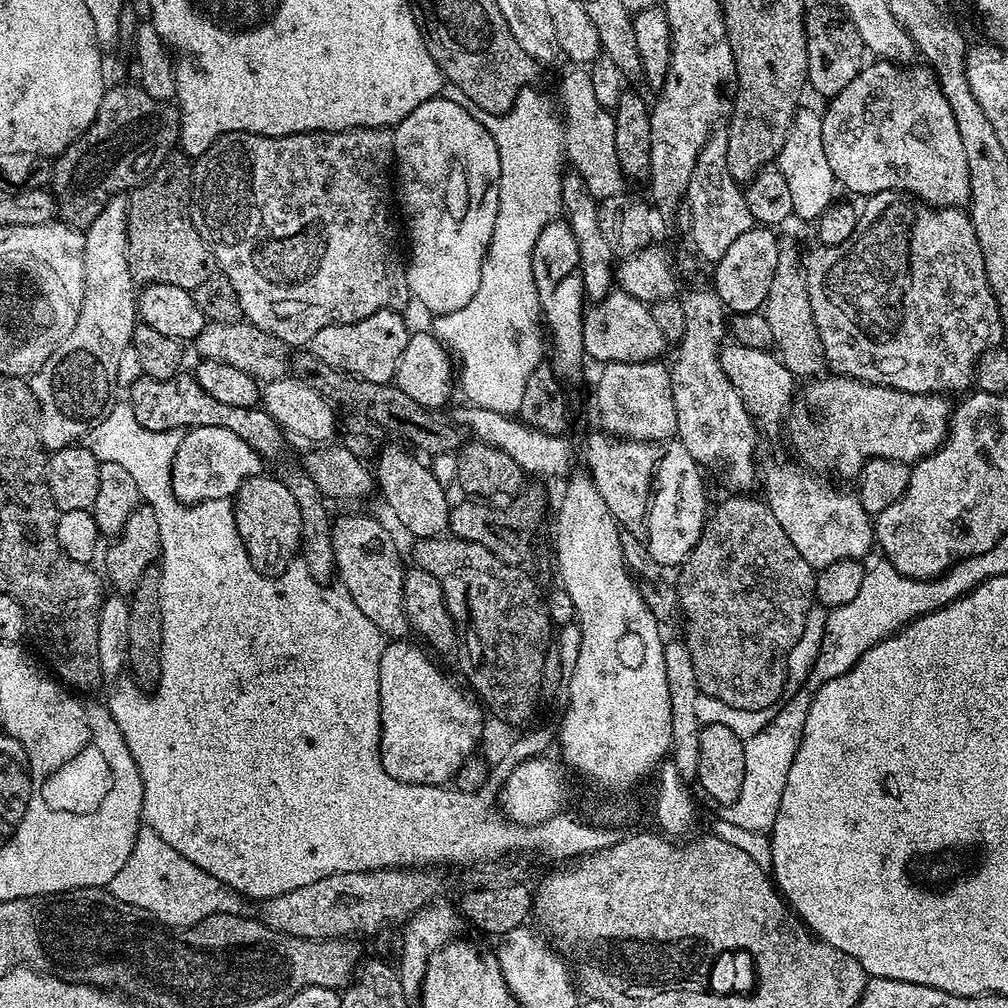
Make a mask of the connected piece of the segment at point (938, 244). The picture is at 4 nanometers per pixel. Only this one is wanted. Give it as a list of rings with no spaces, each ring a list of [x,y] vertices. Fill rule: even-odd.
[[[879,192],[867,197],[859,209],[858,226],[854,226],[854,234],[841,244],[825,244],[816,246],[812,257],[806,260],[807,287],[814,322],[817,323],[825,350],[827,367],[841,376],[853,376],[855,380],[864,380],[868,384],[881,384],[894,390],[902,390],[910,394],[964,394],[973,387],[976,364],[983,352],[991,348],[1001,347],[1006,334],[1002,330],[1002,314],[998,310],[998,302],[994,298],[994,290],[990,290],[990,282],[986,278],[986,262],[982,258],[982,246],[978,246],[978,234],[974,234],[972,217],[963,207],[933,208],[925,200],[911,196],[909,192]]]

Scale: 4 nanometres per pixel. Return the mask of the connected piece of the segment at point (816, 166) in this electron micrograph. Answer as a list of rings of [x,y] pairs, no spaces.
[[[800,108],[792,119],[790,130],[786,134],[786,142],[782,146],[778,163],[782,175],[790,186],[790,206],[795,219],[814,222],[819,219],[825,209],[834,202],[832,196],[838,192],[834,174],[830,170],[830,162],[826,162],[826,149],[822,147],[821,115]]]

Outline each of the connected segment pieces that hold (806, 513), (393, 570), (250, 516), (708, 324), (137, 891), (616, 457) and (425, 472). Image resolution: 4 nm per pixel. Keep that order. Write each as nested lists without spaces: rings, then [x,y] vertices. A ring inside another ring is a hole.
[[[768,460],[762,464],[763,499],[769,510],[786,530],[794,550],[810,562],[814,570],[839,560],[860,560],[874,548],[874,520],[862,506],[859,495],[843,492],[819,471],[803,463]]]
[[[336,516],[332,526],[332,541],[336,551],[336,576],[343,588],[354,598],[354,606],[378,626],[388,638],[409,635],[404,613],[404,573],[406,564],[400,561],[396,540],[388,528],[372,516]]]
[[[261,474],[248,476],[234,497],[238,534],[253,568],[264,576],[276,576],[297,559],[302,538],[302,514],[283,479]]]
[[[704,282],[704,284],[696,284],[693,288],[688,288],[682,292],[682,303],[684,309],[684,336],[678,342],[680,348],[676,352],[676,361],[670,364],[670,386],[672,387],[672,397],[674,398],[674,414],[678,414],[678,426],[676,427],[676,436],[682,442],[682,446],[686,446],[686,450],[690,450],[690,458],[694,458],[697,464],[701,466],[707,466],[709,464],[712,468],[721,468],[724,471],[724,480],[729,484],[731,491],[736,494],[744,494],[749,491],[748,488],[752,483],[757,483],[758,480],[758,464],[752,461],[752,447],[756,444],[756,428],[752,415],[748,412],[748,407],[744,405],[744,397],[739,390],[730,382],[730,378],[726,378],[726,374],[722,370],[720,365],[720,353],[718,351],[718,345],[725,339],[726,336],[726,309],[723,304],[720,303],[716,289],[712,287],[711,283]]]
[[[147,826],[141,827],[134,850],[130,850],[130,858],[126,858],[126,866],[114,874],[106,888],[118,902],[133,905],[161,925],[173,928],[189,928],[219,912],[241,911],[242,900],[237,893],[218,882],[214,874],[198,870],[190,858],[182,858],[174,846],[162,842],[156,831]]]
[[[603,430],[596,433],[584,444],[584,464],[587,475],[591,476],[602,502],[612,511],[612,517],[621,525],[631,526],[634,512],[642,512],[644,494],[650,494],[652,482],[648,474],[652,472],[656,458],[660,454],[660,440],[622,440],[610,436]]]
[[[391,446],[381,448],[374,460],[374,484],[384,495],[393,518],[412,538],[435,538],[448,527],[450,499],[444,493],[447,492],[445,485],[432,473],[431,467],[427,463],[424,465],[419,455],[408,452]]]

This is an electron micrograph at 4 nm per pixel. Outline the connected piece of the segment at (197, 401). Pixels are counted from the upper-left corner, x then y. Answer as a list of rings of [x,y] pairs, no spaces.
[[[177,374],[165,380],[155,380],[143,375],[127,389],[126,400],[132,405],[134,418],[138,418],[138,422],[146,430],[175,432],[177,429],[218,426],[238,434],[242,442],[246,442],[255,452],[263,454],[267,459],[269,456],[270,459],[276,460],[284,452],[285,433],[263,407],[226,406],[226,402],[218,402],[210,398],[210,394],[206,394],[206,390],[198,386],[195,375],[192,374],[188,376]]]

